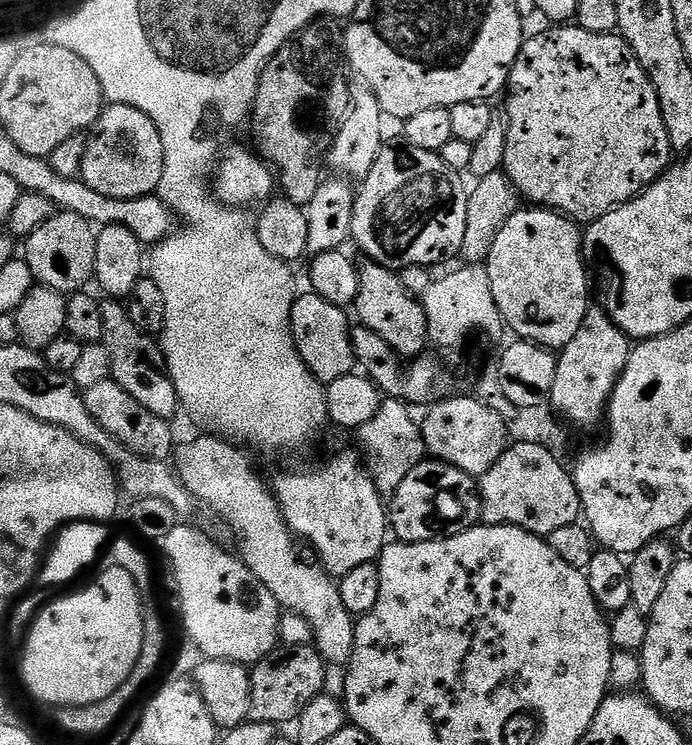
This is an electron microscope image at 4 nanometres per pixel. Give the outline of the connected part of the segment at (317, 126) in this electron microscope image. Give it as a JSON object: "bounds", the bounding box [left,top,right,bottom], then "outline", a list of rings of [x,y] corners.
{"bounds":[250,18,354,206],"outline":[[[336,18],[314,20],[273,54],[272,61],[262,70],[256,102],[250,113],[250,124],[256,127],[255,147],[259,155],[277,168],[281,187],[284,186],[283,195],[301,206],[309,204],[324,184],[324,156],[326,160],[336,143],[340,125],[348,119],[354,107],[352,84],[348,81],[350,65],[344,50],[345,29],[342,24],[340,28],[339,23],[341,21]]]}

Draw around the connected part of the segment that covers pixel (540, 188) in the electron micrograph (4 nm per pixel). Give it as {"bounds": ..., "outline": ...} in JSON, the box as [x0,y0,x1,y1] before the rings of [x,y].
{"bounds":[503,26,674,218],"outline":[[[552,26],[549,32],[540,32],[537,36],[529,35],[525,39],[520,53],[512,63],[512,74],[510,77],[510,93],[512,97],[508,100],[508,114],[510,116],[510,133],[506,158],[504,159],[503,171],[512,177],[521,197],[530,199],[540,206],[549,206],[559,210],[573,218],[588,216],[595,218],[604,216],[607,212],[613,212],[616,208],[628,204],[635,196],[639,196],[645,188],[659,180],[668,171],[673,163],[674,145],[672,142],[672,131],[668,128],[668,116],[665,105],[662,103],[660,89],[654,79],[653,73],[649,71],[639,54],[632,45],[624,39],[623,35],[610,32],[591,32],[586,28],[573,26]]]}

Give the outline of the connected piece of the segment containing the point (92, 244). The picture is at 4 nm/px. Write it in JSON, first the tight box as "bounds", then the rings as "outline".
{"bounds":[26,210,96,294],"outline":[[[65,210],[57,211],[34,234],[26,238],[28,253],[26,259],[33,277],[43,287],[52,288],[55,292],[71,294],[85,287],[87,280],[93,279],[96,267],[96,232],[93,225],[77,213]]]}

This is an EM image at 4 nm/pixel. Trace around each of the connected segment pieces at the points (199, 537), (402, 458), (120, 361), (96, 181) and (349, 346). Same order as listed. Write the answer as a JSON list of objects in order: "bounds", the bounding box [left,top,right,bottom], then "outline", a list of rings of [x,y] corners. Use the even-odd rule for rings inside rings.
[{"bounds":[162,522,280,666],"outline":[[[177,522],[174,530],[166,534],[162,542],[164,556],[172,567],[176,588],[180,591],[180,616],[184,619],[187,639],[197,644],[205,657],[213,660],[233,660],[245,666],[254,666],[276,651],[280,638],[280,604],[266,590],[258,578],[249,570],[239,555],[231,556],[224,548],[219,548],[204,532],[199,532],[192,524]]]},{"bounds":[358,399,426,494],"outline":[[[385,399],[384,408],[366,426],[358,429],[358,436],[364,443],[363,451],[376,459],[374,479],[381,493],[392,494],[406,482],[406,474],[423,464],[426,459],[424,433],[421,425],[412,417],[413,409],[403,399]]]},{"bounds":[102,298,182,421],"outline":[[[108,298],[102,303],[102,342],[106,346],[106,354],[110,354],[111,379],[122,386],[134,402],[146,406],[150,414],[158,414],[158,418],[171,421],[172,415],[176,411],[179,413],[182,405],[172,377],[161,367],[165,363],[163,347],[157,337],[148,336],[134,326],[134,318],[130,318],[127,307],[119,299]]]},{"bounds":[79,103,164,199],"outline":[[[109,103],[88,136],[79,179],[109,198],[134,199],[153,195],[159,189],[163,173],[164,151],[158,126],[134,106]]]},{"bounds":[292,290,357,382],"outline":[[[311,290],[297,295],[292,307],[292,333],[296,335],[296,348],[308,364],[317,380],[331,382],[346,374],[357,371],[357,347],[354,343],[353,325],[348,325],[348,316],[339,304],[332,304],[326,298]]]}]

